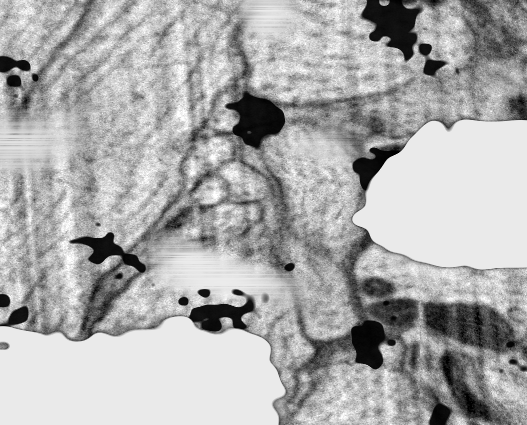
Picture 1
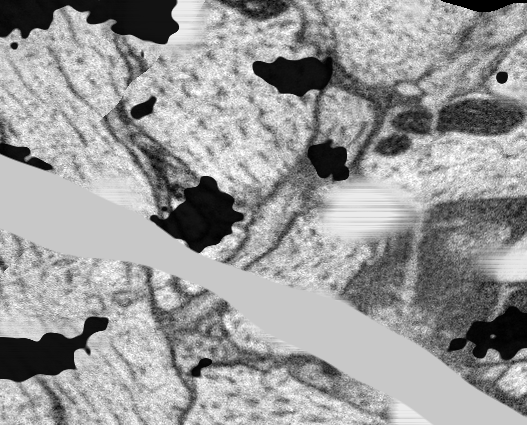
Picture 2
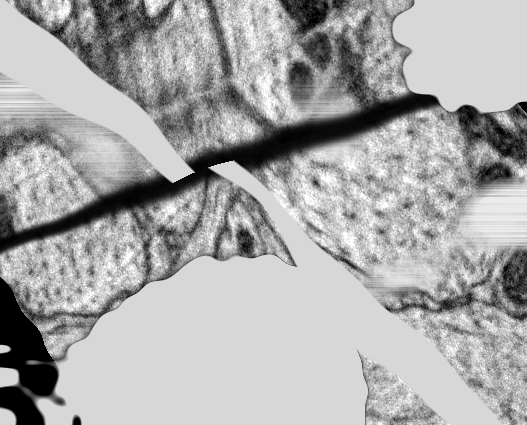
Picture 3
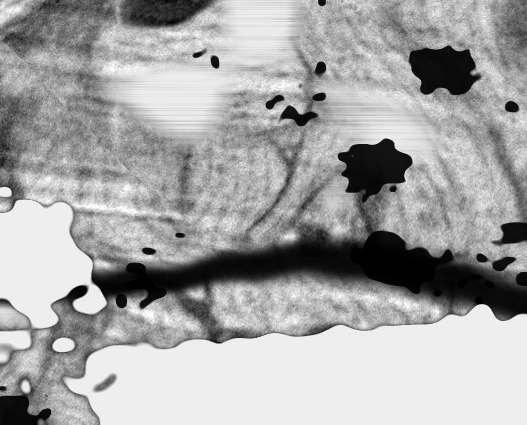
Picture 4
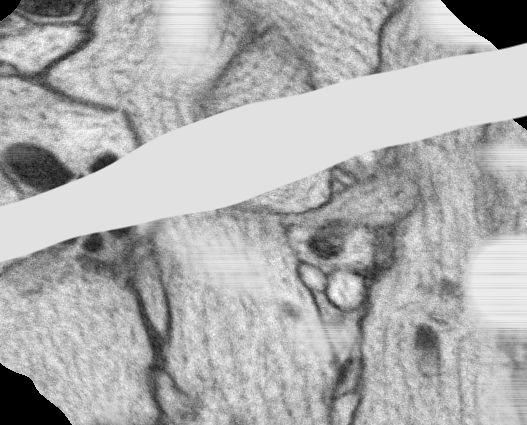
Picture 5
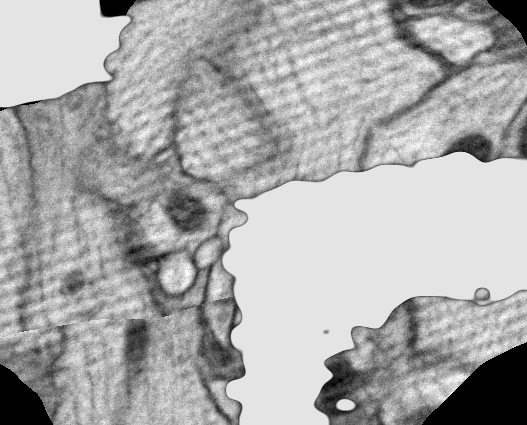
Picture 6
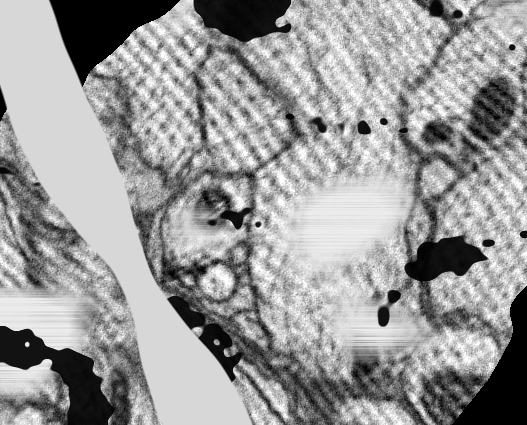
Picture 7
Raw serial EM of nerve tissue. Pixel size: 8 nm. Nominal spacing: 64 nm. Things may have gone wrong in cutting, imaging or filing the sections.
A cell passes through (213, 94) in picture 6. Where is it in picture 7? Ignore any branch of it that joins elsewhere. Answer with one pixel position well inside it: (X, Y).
(245, 128)

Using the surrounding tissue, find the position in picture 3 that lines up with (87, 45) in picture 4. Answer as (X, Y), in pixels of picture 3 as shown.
(6, 154)

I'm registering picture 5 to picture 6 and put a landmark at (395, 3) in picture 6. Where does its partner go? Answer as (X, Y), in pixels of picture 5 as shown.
(87, 5)

